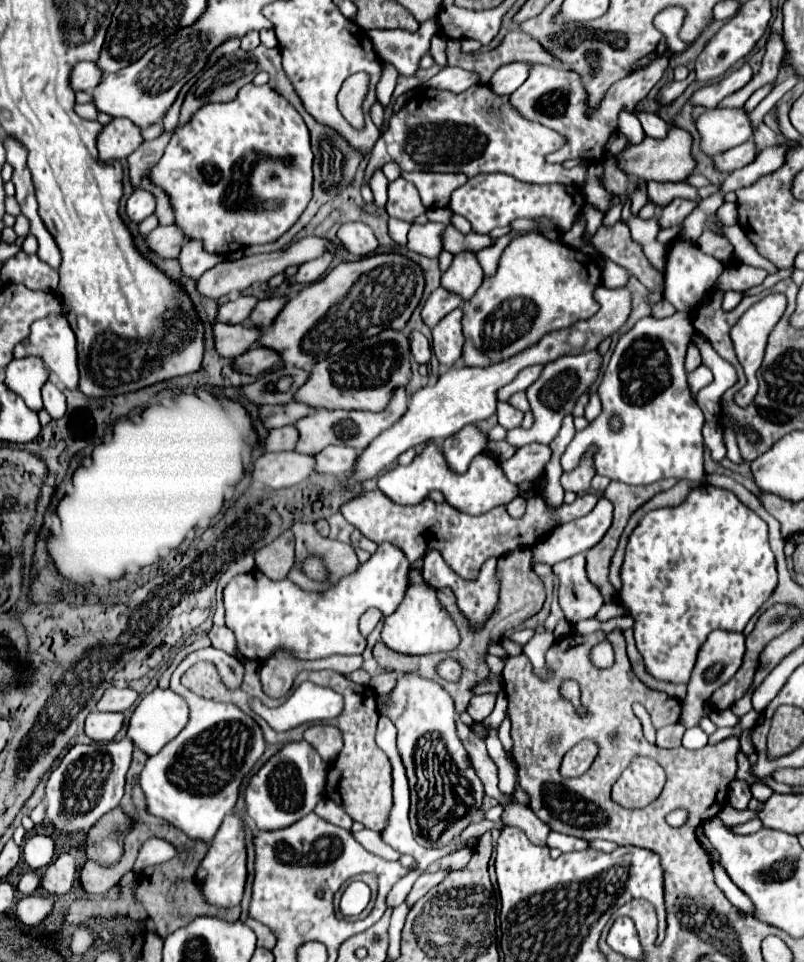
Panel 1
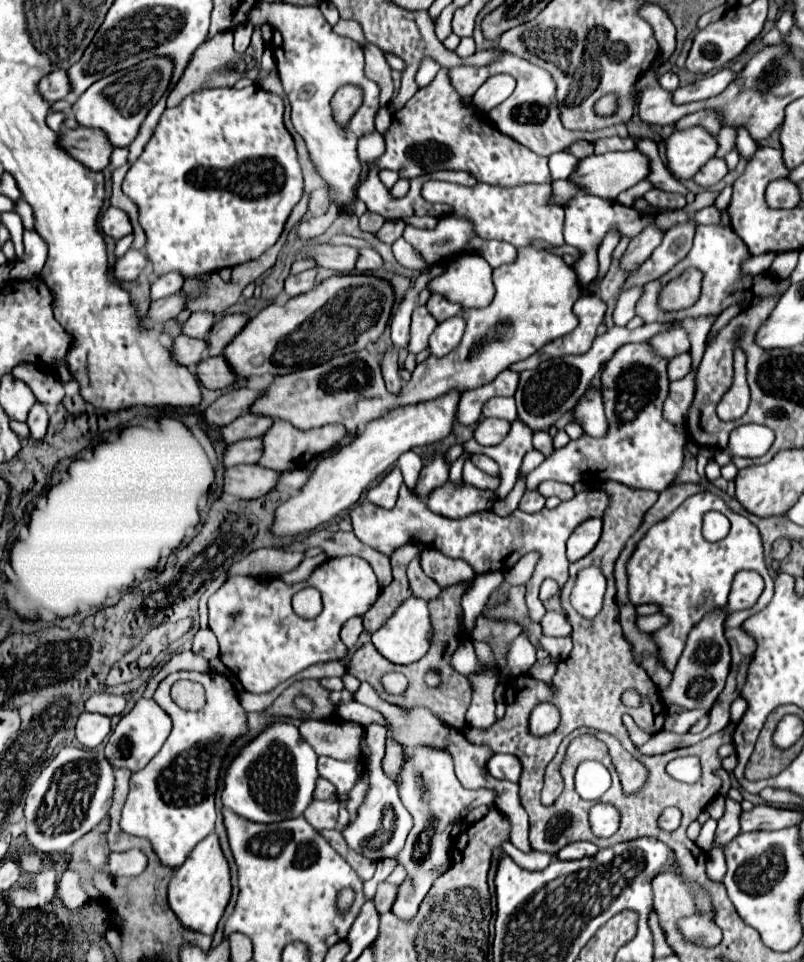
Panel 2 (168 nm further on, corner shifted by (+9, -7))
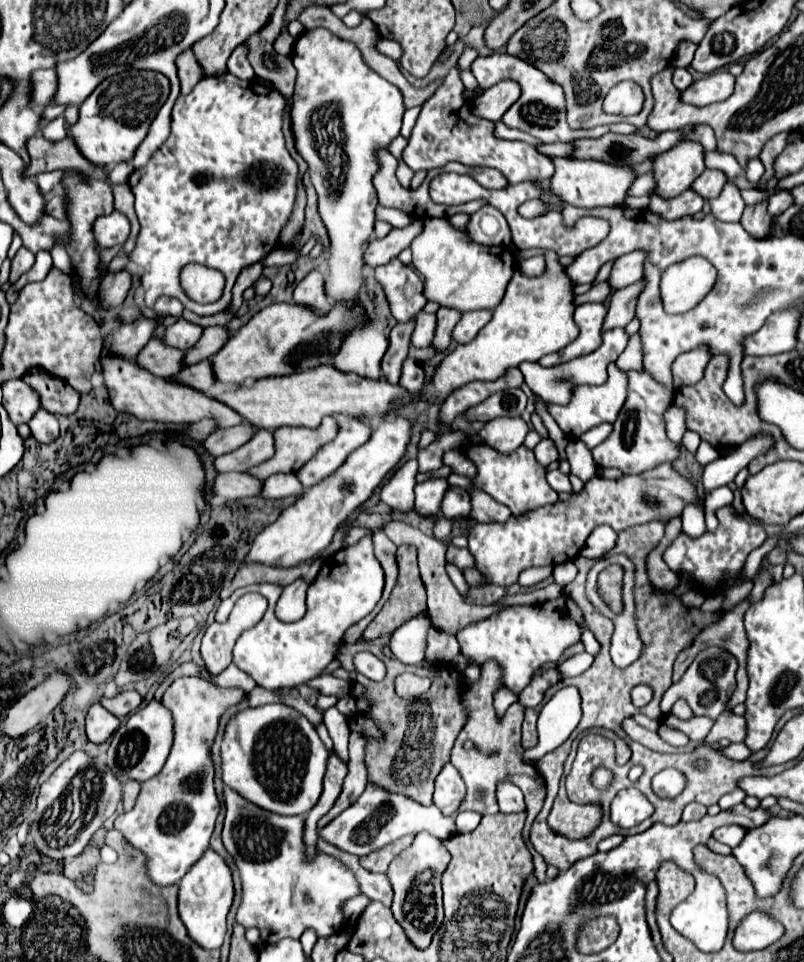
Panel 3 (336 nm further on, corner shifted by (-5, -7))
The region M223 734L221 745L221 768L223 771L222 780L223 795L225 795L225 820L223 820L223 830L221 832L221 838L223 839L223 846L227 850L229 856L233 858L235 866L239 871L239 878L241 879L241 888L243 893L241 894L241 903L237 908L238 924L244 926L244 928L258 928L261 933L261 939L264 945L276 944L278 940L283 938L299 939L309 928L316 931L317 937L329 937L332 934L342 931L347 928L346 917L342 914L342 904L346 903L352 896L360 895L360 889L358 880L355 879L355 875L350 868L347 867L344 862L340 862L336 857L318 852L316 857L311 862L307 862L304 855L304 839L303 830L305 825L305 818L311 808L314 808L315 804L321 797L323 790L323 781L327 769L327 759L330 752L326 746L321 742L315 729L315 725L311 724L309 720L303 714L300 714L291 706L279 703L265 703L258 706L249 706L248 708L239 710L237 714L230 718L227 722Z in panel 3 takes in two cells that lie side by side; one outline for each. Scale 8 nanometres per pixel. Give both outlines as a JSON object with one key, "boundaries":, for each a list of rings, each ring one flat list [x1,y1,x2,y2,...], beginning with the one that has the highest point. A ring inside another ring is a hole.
{"boundaries":[[[265,703,239,710,227,722,221,745,222,780,238,795,268,812,286,816,307,815,321,797,330,752,303,714,291,706]],[[223,784,223,795,225,795,225,820,223,820,223,830,221,832,221,838,223,839,223,846,227,850,229,856,233,858,235,866,239,871,239,878,241,879,241,888,243,893,241,894,241,903,239,908,237,908,237,918,238,924,244,926,244,928,258,928,261,933,261,939,264,945,266,944,276,944,278,940,283,938,299,939,301,934,303,934,309,928,316,931,317,937,329,937,332,934,342,931,342,929,347,928,346,917,342,914,342,904,346,903,348,899,352,896,360,895,360,889,358,885,358,880,355,879,355,875,350,868,347,867,344,862,340,862,336,857,329,856,328,854,323,854,323,852,318,852,316,857,311,862,307,862,304,855,304,839,303,830,305,825,306,815,294,815,286,816,281,814,275,814,264,810,256,804,252,804,249,800,243,798,243,796,238,795,238,793,233,790,227,784]]]}

